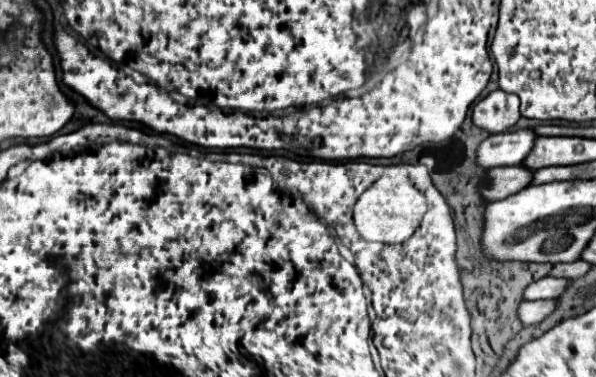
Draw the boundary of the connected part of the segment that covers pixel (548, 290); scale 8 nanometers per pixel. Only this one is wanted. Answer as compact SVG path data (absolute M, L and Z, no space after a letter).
M544 277L536 283L530 283L524 289L524 301L536 301L536 299L556 299L564 287L568 287L570 279L554 279L554 277Z

